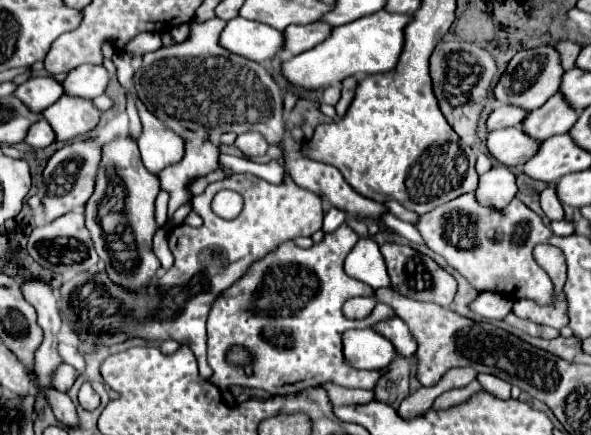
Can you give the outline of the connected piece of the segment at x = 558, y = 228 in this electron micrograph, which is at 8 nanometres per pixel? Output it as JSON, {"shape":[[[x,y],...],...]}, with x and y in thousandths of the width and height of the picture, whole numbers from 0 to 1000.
{"shape":[[[951,501],[951,506],[931,510],[931,524],[941,543],[964,543],[971,533],[971,510],[961,506],[961,501]]]}

